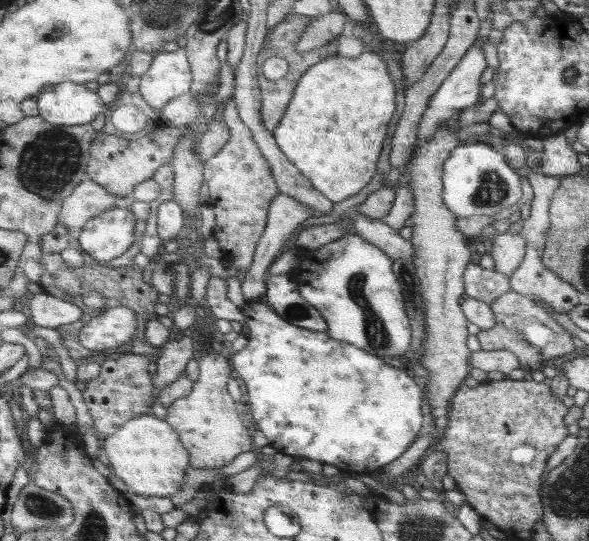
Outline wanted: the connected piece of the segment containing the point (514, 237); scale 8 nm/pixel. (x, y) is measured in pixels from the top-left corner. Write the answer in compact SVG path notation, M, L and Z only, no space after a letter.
M507 230L496 234L492 242L491 257L495 260L493 270L510 276L525 257L525 236Z

